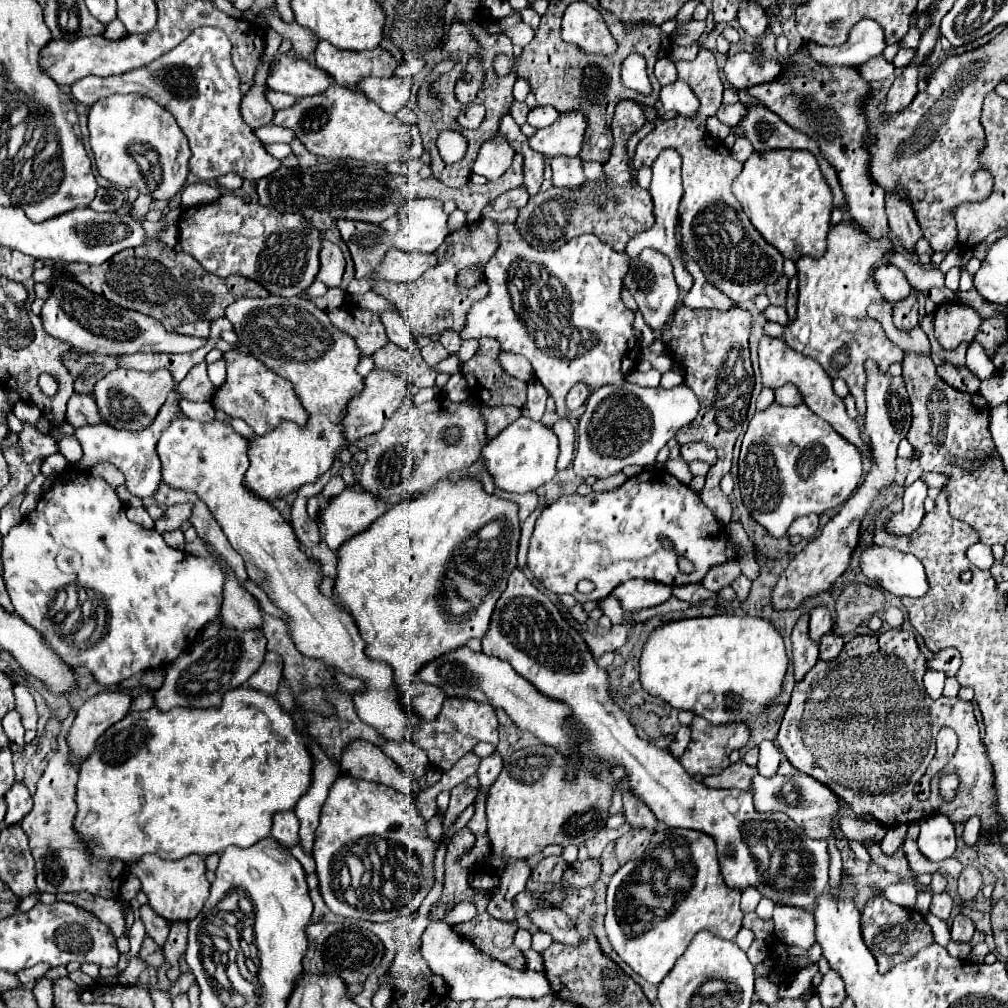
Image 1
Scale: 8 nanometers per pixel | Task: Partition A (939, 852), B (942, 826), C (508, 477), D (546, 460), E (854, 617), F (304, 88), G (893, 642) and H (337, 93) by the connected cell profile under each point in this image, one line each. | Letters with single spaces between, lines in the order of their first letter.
A B
C D
E
F
G
H

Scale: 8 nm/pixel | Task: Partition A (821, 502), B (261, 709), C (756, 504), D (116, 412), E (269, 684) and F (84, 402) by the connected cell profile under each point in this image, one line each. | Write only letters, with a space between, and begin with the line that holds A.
A C
B
D
E
F

